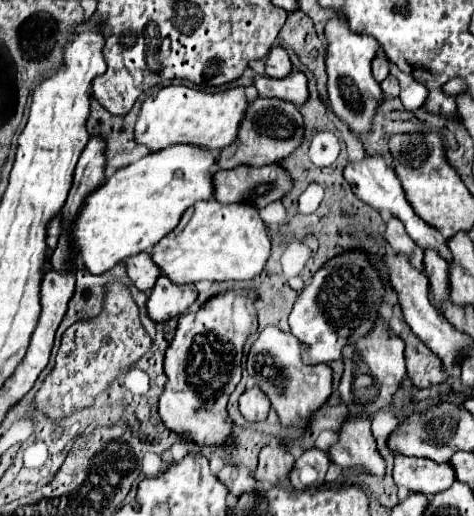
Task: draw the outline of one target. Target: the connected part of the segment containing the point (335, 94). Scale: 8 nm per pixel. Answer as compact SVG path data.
M339 17L331 19L325 25L327 33L327 91L329 91L329 105L333 113L351 129L353 135L367 135L369 127L373 127L373 115L377 107L381 107L383 89L381 83L371 73L371 61L379 47L377 39L365 33L355 33L349 25L341 23Z

